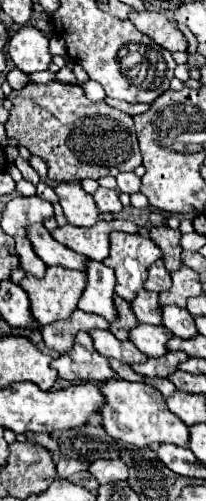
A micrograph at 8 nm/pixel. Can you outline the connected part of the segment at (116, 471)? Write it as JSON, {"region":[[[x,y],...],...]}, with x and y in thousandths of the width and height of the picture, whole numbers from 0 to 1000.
{"region":[[[466,918],[437,930],[437,946],[485,966],[544,966],[544,962],[621,958],[621,934],[592,918]]]}

